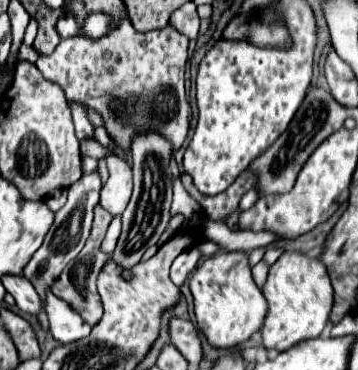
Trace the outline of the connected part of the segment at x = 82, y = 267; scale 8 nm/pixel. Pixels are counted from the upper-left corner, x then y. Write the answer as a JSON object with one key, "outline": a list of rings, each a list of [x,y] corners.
{"outline":[[[101,205],[95,207],[93,211],[93,227],[91,227],[91,235],[83,247],[83,251],[79,253],[77,261],[73,265],[69,265],[63,273],[61,273],[61,279],[55,281],[55,285],[51,287],[51,291],[63,299],[65,303],[73,305],[73,311],[77,311],[89,325],[97,325],[101,315],[103,315],[103,305],[101,305],[101,299],[99,299],[99,293],[97,293],[97,275],[103,267],[103,263],[109,259],[107,253],[101,251],[101,241],[107,233],[107,227],[111,223],[113,215],[109,215],[109,211],[105,211]]]}

